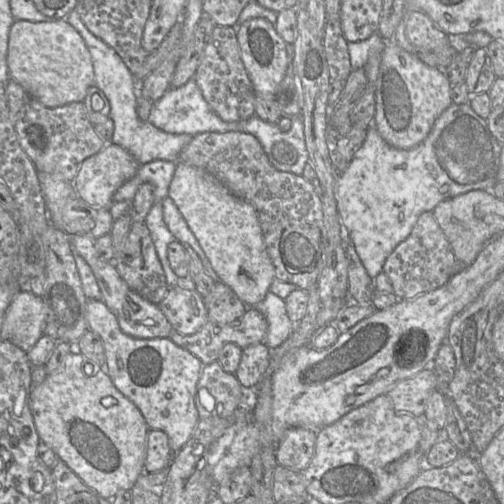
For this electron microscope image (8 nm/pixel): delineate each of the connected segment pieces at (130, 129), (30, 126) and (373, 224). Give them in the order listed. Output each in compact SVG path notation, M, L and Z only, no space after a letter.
M72 10L66 20L78 31L90 52L94 71L93 86L99 88L109 101L109 117L114 127L112 138L108 143L119 145L127 150L140 165L154 160L177 163L181 150L192 140L193 136L164 132L150 122L140 120L136 111L139 83L123 60L112 47L89 31L76 10Z
M11 78L5 83L5 95L8 117L18 142L39 172L73 182L81 163L106 145L89 122L83 102L48 108L33 99Z
M452 102L452 104L437 118L425 140L411 149L403 150L390 146L380 136L376 128L371 125L367 129L367 135L362 146L355 153L352 161L345 169L345 171L340 175L340 177L336 178L334 192L339 215L339 222L342 221L343 225L347 227L356 253L368 275L372 279L375 279L376 276L382 272L385 260L395 249L395 247L409 236L420 214L426 211L433 211L437 204L441 201L453 198L470 190L491 190L497 183L497 172L500 165L501 148L502 144L490 132L487 119L478 115L469 103L455 104Z

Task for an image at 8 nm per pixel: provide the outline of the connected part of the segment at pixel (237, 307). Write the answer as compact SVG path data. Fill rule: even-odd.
M217 281L208 296L203 298L208 320L231 325L239 322L248 309L234 291L222 281Z

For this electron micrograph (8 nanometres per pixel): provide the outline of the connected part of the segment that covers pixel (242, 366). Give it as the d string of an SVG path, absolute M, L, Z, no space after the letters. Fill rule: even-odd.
M256 343L242 349L241 361L235 375L246 390L255 388L268 367L270 348L265 343Z

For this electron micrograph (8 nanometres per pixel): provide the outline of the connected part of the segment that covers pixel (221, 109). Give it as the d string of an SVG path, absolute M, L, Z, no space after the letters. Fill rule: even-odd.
M235 26L214 27L212 35L203 51L194 78L204 99L222 120L226 122L241 121L255 115L256 93L240 57Z

